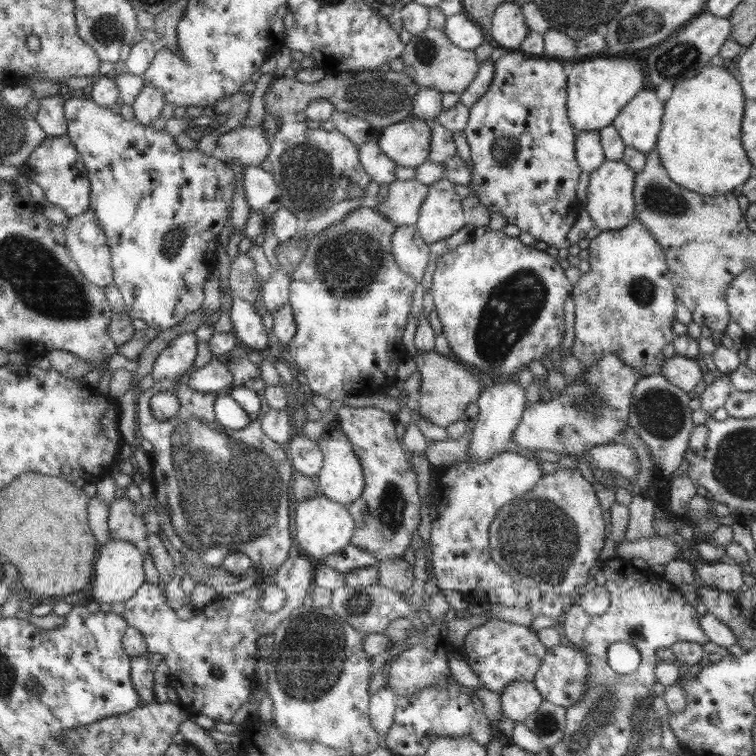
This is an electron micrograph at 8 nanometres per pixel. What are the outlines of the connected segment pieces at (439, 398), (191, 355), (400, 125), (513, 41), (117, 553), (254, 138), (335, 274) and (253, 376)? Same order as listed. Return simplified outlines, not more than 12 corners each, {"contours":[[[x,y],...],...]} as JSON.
{"contours":[[[418,350],[420,416],[460,421],[483,391],[457,359]],[[194,332],[181,334],[156,358],[152,378],[176,380],[197,357]],[[430,120],[385,126],[378,147],[398,167],[430,156]],[[521,5],[494,11],[489,40],[518,50],[529,31]],[[127,540],[98,546],[91,590],[124,602],[145,583],[144,557]],[[240,125],[218,138],[228,164],[261,167],[272,140],[263,125]],[[372,205],[305,246],[291,359],[311,392],[400,384],[417,286]],[[238,346],[218,356],[232,369],[233,387],[246,387],[263,400],[261,370],[248,359],[249,349]]]}

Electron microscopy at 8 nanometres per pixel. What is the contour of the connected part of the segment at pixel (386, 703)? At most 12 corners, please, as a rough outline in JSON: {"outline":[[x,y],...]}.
{"outline":[[384,686],[370,700],[372,728],[384,736],[394,722],[398,698]]}

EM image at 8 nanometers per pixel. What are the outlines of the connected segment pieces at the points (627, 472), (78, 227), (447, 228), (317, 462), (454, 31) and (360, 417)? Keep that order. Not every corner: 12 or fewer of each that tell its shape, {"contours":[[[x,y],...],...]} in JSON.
{"contours":[[[622,443],[592,447],[588,461],[633,482],[639,463]],[[92,210],[64,223],[84,279],[113,282],[111,252]],[[448,180],[429,185],[415,224],[428,244],[468,222]],[[304,432],[285,447],[294,471],[316,477],[319,444]],[[464,12],[448,16],[442,29],[452,43],[473,50],[488,40]],[[345,405],[335,421],[365,487],[351,544],[403,558],[420,524],[416,473],[392,414]]]}

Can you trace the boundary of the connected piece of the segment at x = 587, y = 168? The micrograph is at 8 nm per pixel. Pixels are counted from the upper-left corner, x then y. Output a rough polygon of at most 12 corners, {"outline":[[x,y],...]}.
{"outline":[[578,131],[574,145],[582,172],[604,163],[600,131]]}

